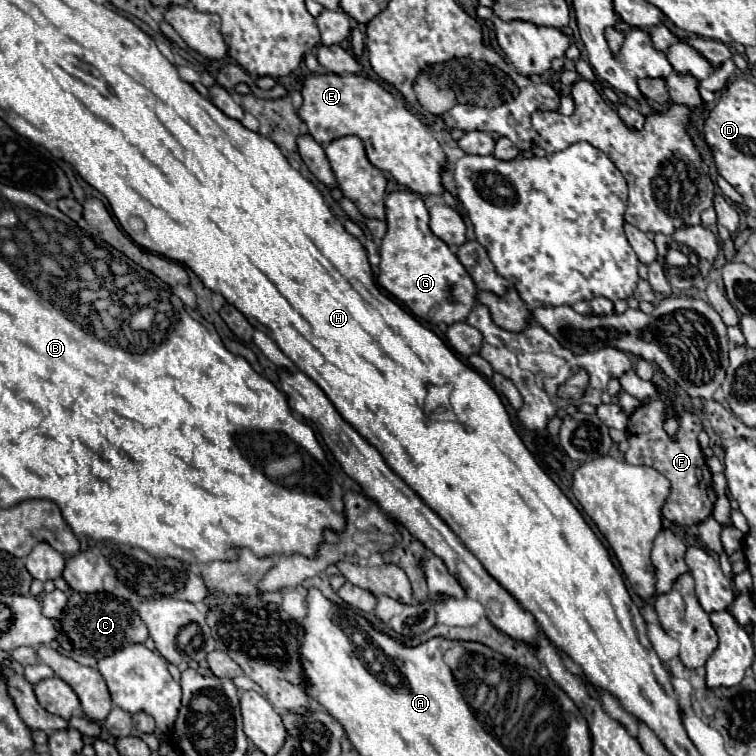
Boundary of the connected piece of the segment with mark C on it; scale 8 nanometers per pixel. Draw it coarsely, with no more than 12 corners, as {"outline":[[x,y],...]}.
{"outline":[[73,592],[61,628],[73,650],[103,658],[145,642],[127,600]]}

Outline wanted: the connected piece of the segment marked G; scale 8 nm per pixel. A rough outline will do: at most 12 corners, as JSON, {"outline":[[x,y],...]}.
{"outline":[[391,192],[377,282],[417,318],[463,322],[477,286],[429,230]]}

